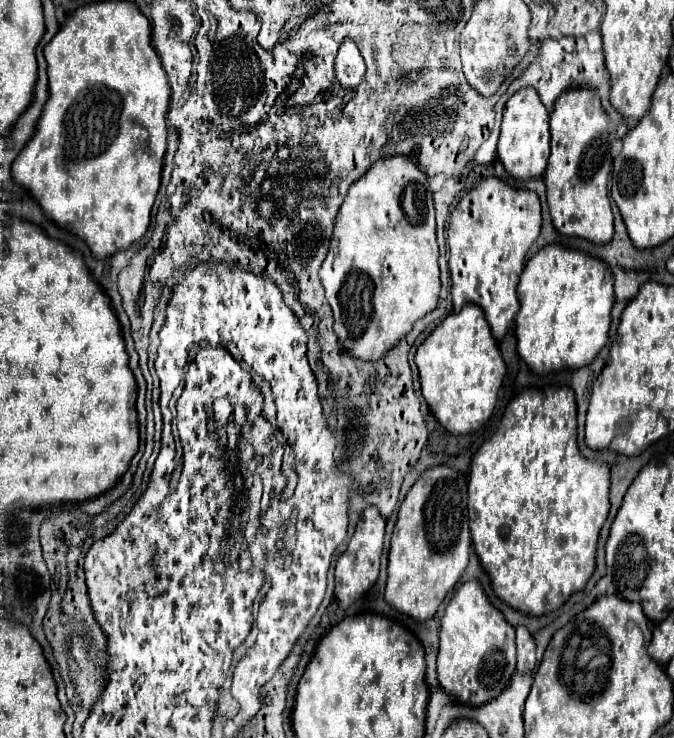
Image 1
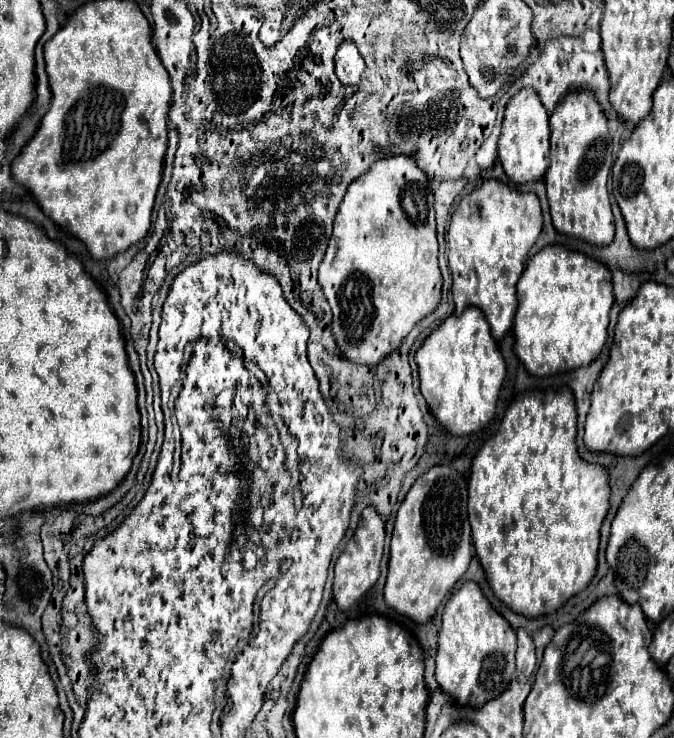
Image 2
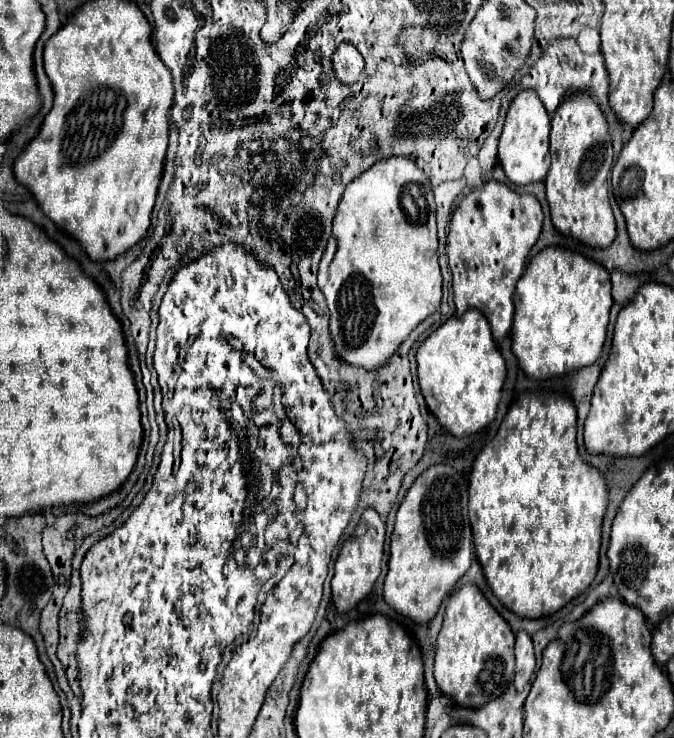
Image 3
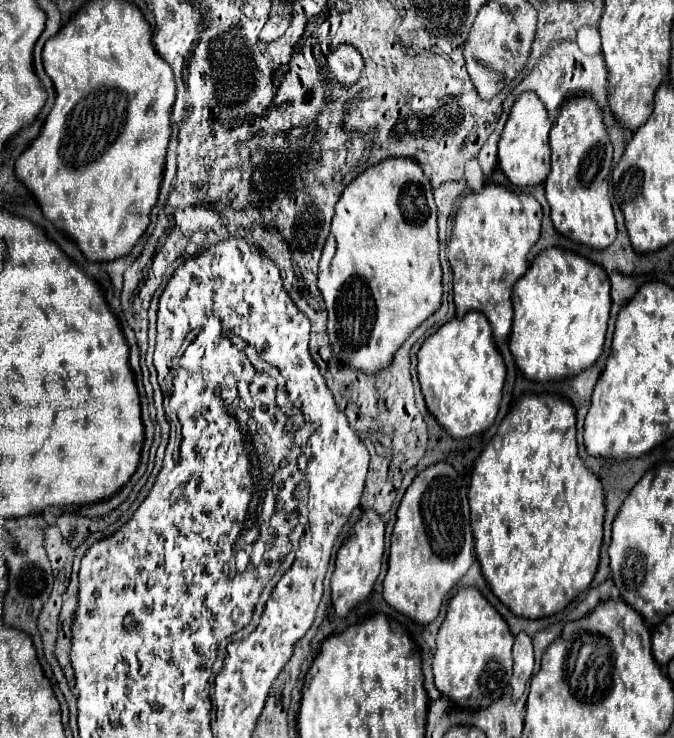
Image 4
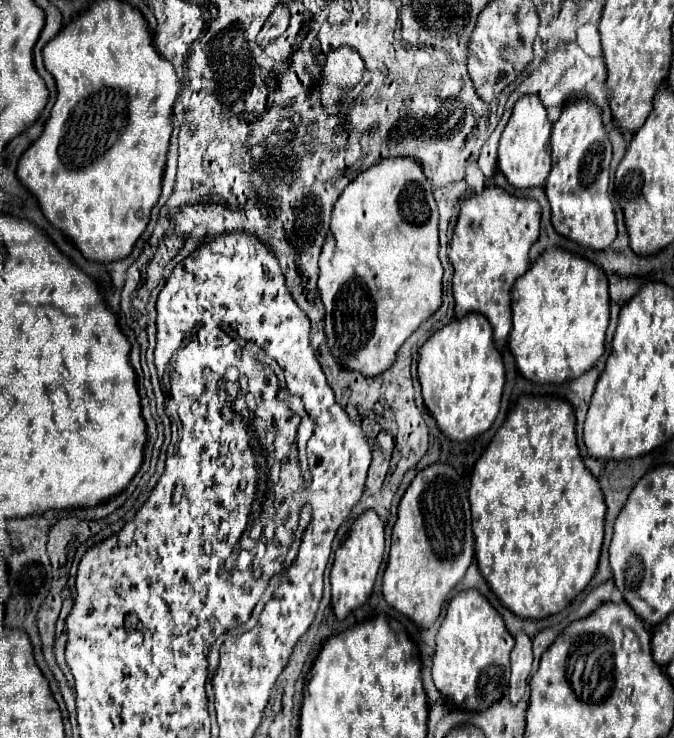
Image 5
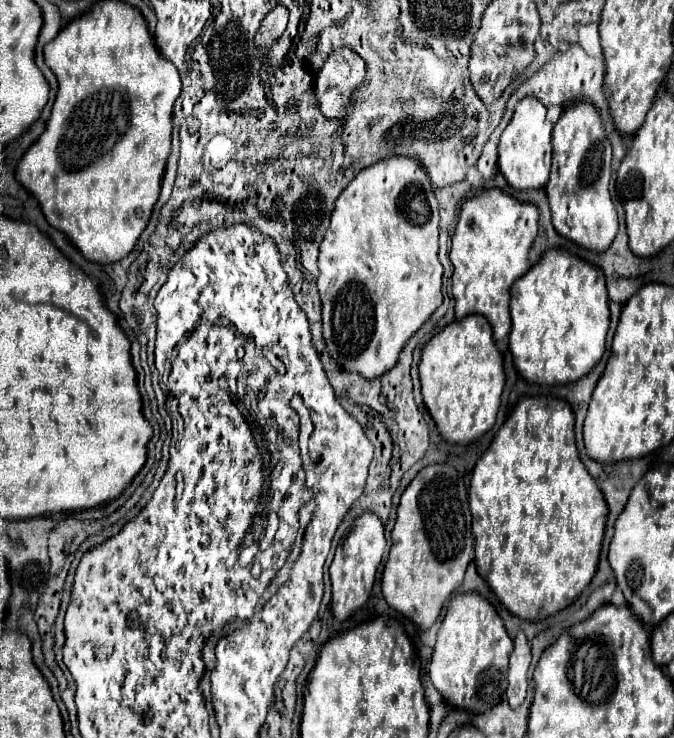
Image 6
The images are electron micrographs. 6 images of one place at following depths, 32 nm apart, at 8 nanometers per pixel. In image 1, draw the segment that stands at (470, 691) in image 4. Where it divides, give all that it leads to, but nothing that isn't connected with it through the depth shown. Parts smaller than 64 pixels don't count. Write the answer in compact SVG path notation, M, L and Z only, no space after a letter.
M478 580L464 582L446 606L440 628L438 682L460 704L482 706L500 696L516 670L514 626L494 608Z

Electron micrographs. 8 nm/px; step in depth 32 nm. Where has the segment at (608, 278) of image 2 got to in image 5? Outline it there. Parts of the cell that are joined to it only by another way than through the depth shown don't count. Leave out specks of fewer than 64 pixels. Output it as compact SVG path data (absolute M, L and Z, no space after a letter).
M544 250L512 288L510 352L516 354L518 370L540 384L578 378L604 354L608 318L610 296L604 270L566 250Z

